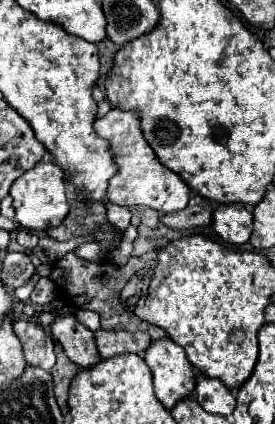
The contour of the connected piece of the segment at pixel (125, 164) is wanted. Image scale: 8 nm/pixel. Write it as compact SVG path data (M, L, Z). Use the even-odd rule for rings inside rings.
M110 109L110 113L102 119L96 119L94 131L98 137L110 141L110 153L114 157L114 165L118 165L118 171L110 179L108 185L108 199L120 207L130 207L130 205L146 205L156 209L158 213L172 213L180 211L188 205L190 199L190 187L164 167L158 157L154 155L152 147L146 143L140 131L140 121L136 113L122 111L122 109Z

